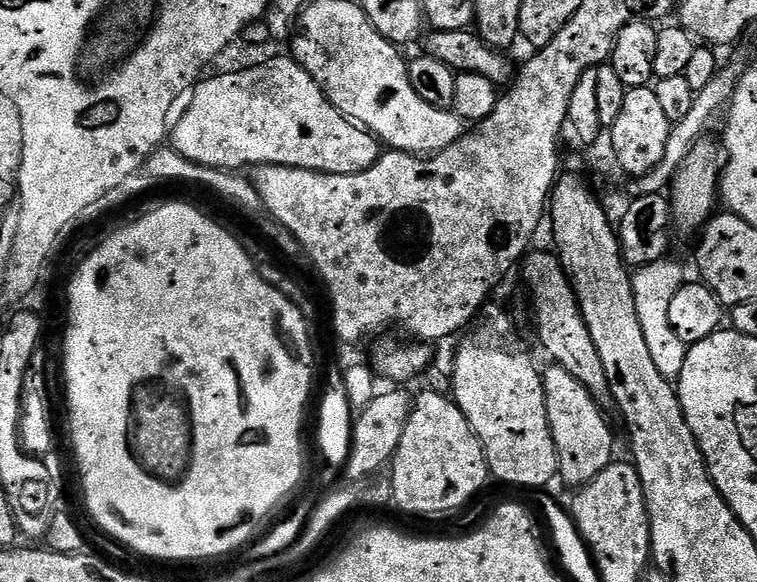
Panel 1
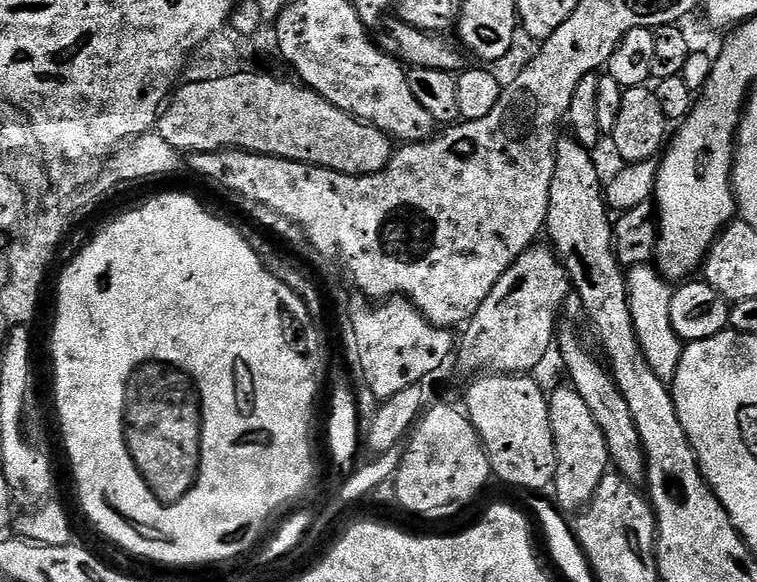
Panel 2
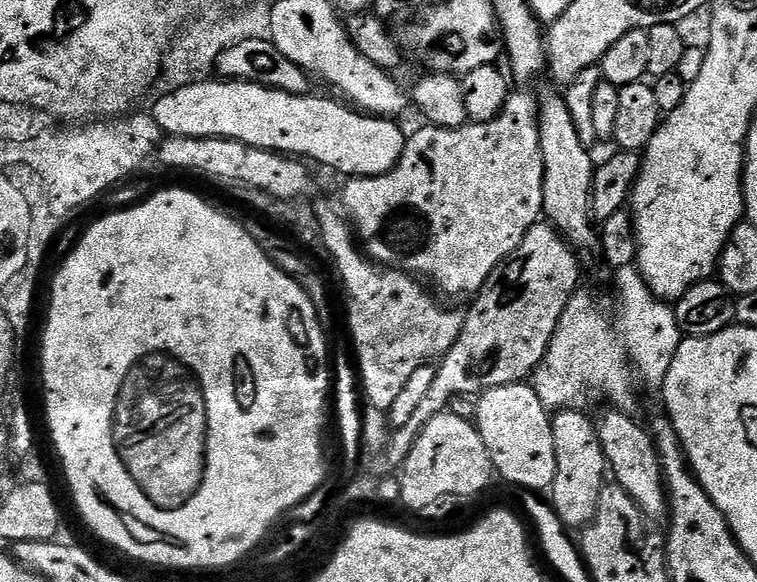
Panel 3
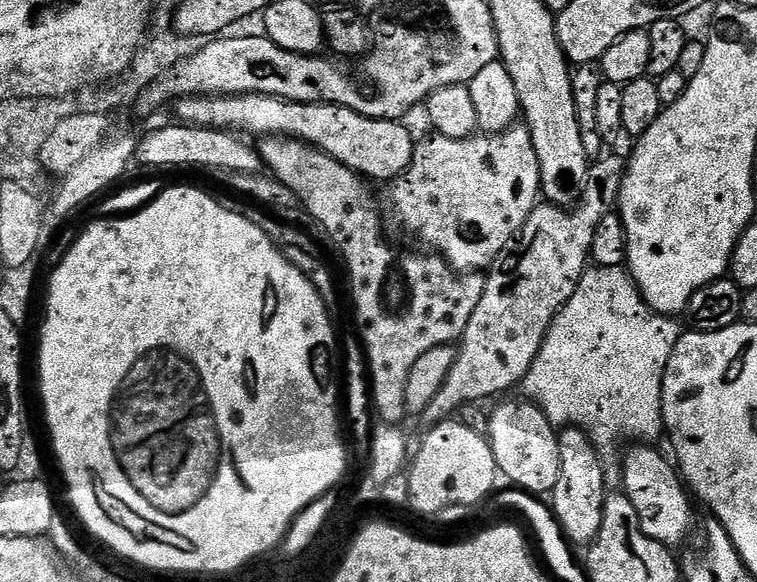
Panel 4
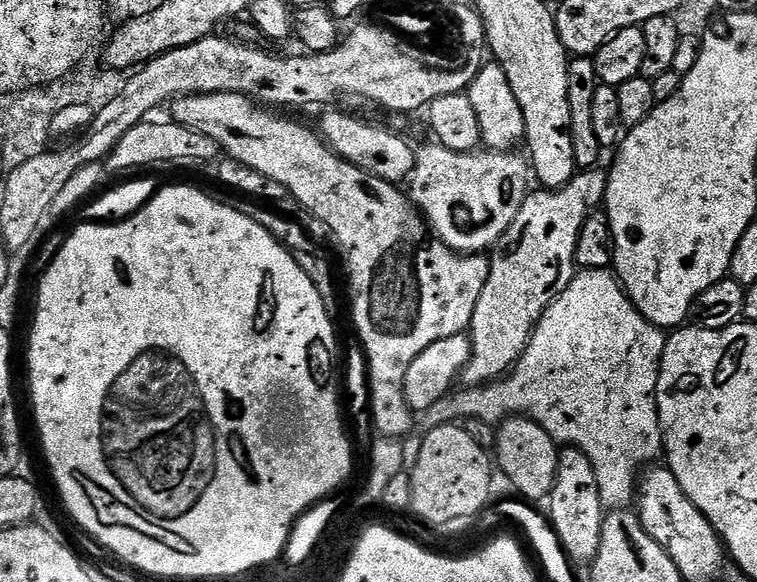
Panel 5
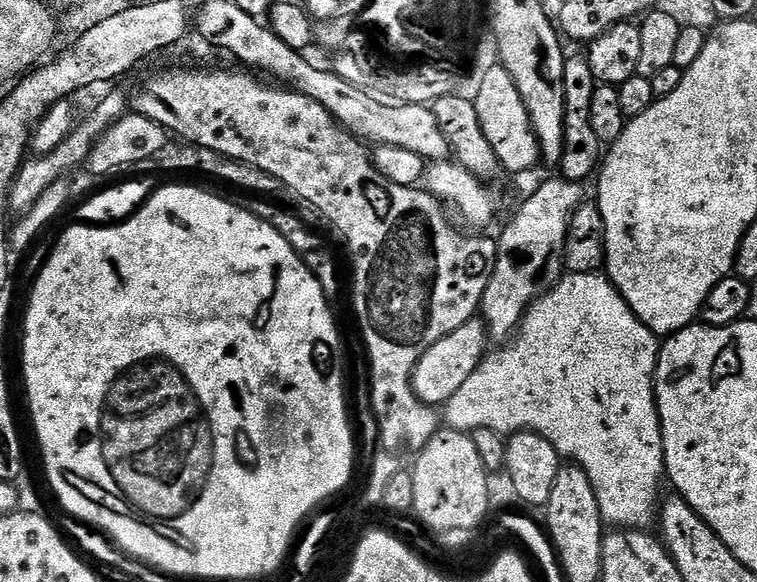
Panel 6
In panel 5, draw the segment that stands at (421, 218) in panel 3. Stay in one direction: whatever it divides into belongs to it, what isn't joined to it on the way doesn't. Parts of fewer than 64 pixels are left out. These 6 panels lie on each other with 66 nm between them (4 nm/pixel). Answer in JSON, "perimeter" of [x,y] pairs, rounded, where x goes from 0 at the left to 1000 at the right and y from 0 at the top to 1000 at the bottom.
{"perimeter":[[[569,244],[561,254],[550,254],[550,284],[542,304],[544,330],[542,342],[555,361],[567,393],[580,418],[614,436],[639,436],[663,409],[663,402],[679,381],[694,337],[700,328],[700,282],[691,266],[680,268],[676,258],[630,258],[601,261],[585,254],[579,244]]]}

